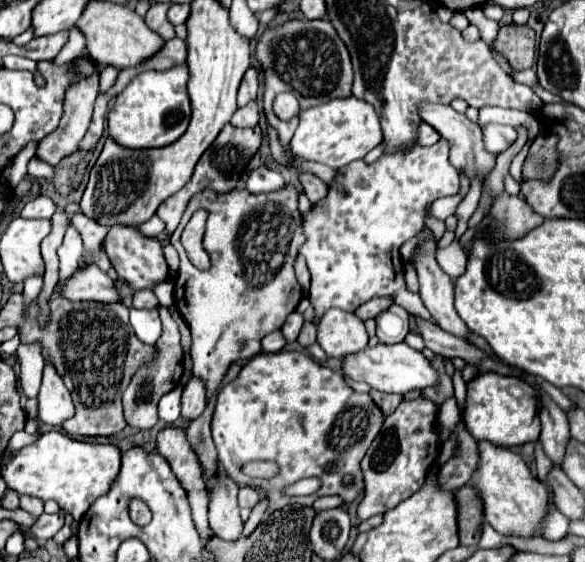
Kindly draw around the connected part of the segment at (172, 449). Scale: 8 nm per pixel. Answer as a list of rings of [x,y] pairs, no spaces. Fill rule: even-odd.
[[[181,427],[161,429],[157,433],[157,451],[169,461],[173,473],[187,489],[195,529],[203,539],[213,535],[207,523],[209,497],[201,481],[201,465],[197,465],[197,457],[193,457],[193,449],[189,449],[189,443],[185,441],[185,431]]]

